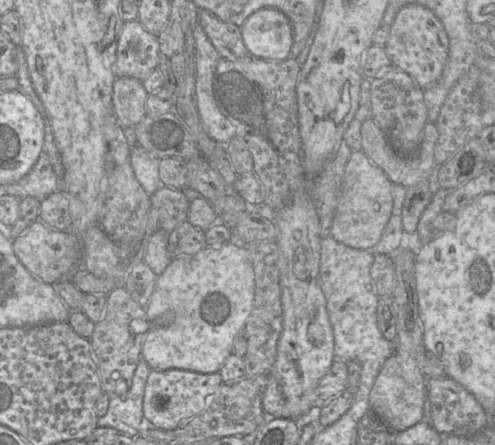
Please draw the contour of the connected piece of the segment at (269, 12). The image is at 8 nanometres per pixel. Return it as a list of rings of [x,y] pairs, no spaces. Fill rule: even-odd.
[[[274,8],[260,9],[247,18],[241,36],[248,53],[268,61],[290,57],[292,26],[285,14]]]

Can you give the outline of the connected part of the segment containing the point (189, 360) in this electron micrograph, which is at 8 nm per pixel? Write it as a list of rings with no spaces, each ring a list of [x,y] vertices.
[[[230,242],[208,245],[193,255],[173,258],[165,270],[157,276],[145,312],[149,321],[155,320],[166,312],[174,312],[175,319],[168,326],[150,328],[141,348],[141,357],[152,370],[219,372],[226,358],[232,353],[236,335],[244,328],[252,311],[254,295],[254,270],[245,247]]]

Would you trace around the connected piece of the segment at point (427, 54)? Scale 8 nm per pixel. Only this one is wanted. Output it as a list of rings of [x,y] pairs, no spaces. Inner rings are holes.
[[[408,4],[402,7],[389,28],[384,50],[396,68],[410,76],[424,90],[440,78],[448,58],[449,40],[439,19],[425,6]]]

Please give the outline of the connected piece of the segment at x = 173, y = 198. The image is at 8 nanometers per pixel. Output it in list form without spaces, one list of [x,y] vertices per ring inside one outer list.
[[[160,186],[149,196],[150,208],[158,212],[158,227],[171,232],[186,220],[189,203],[182,190]]]

